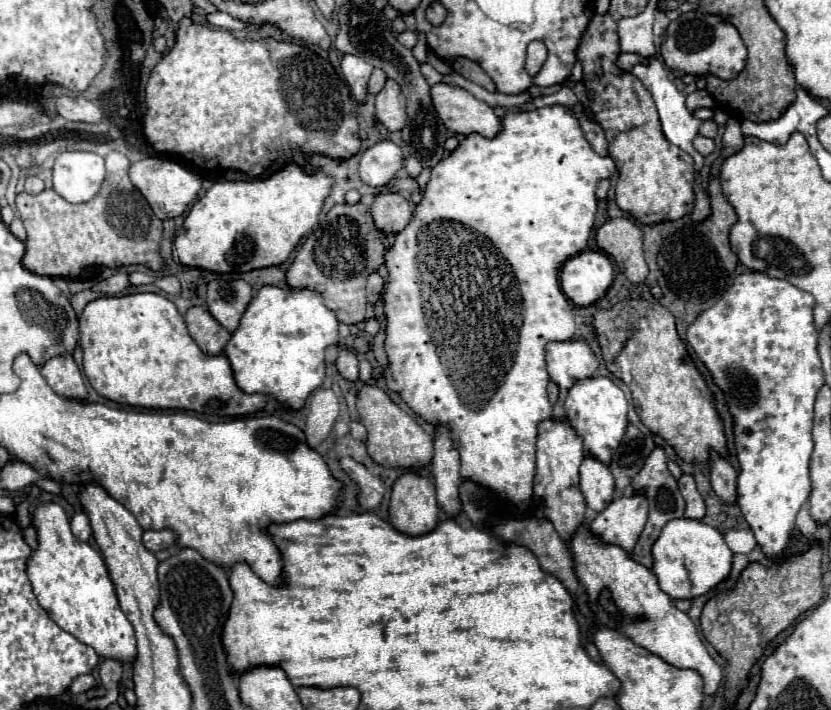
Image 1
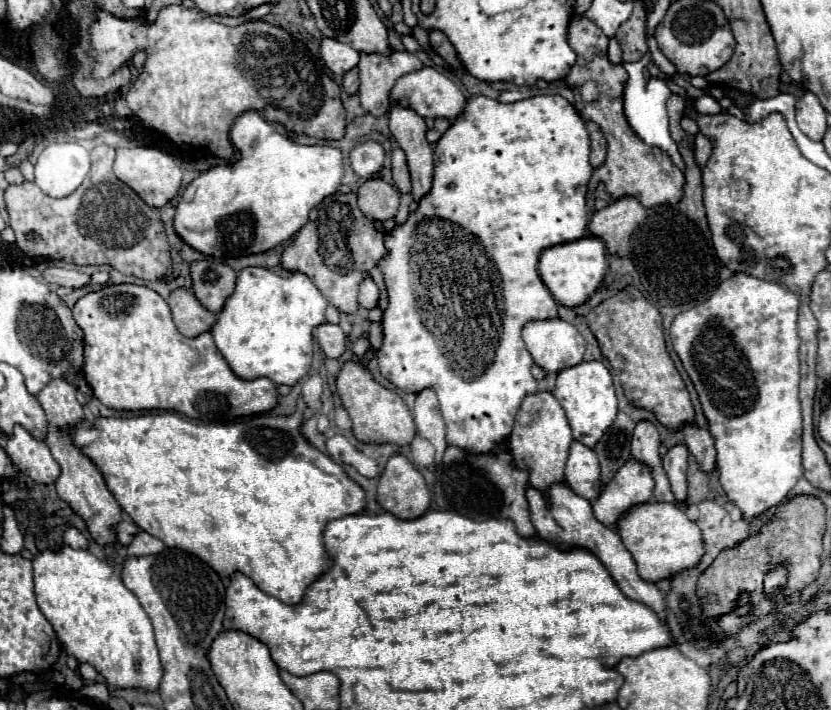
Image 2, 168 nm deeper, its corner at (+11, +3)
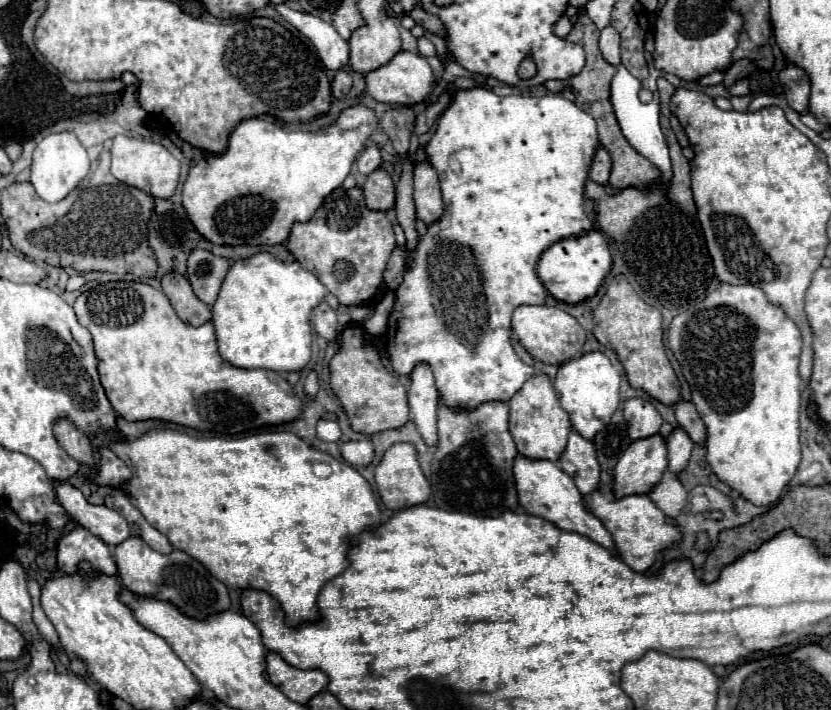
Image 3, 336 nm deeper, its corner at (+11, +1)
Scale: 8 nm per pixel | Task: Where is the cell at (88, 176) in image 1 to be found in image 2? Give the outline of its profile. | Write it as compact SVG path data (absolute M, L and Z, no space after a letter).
M77 142L47 146L35 164L35 184L49 198L65 198L89 172L89 152Z

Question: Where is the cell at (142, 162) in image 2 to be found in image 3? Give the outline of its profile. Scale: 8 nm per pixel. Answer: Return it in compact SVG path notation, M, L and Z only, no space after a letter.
M115 136L111 144L111 174L129 184L135 186L155 198L167 198L173 196L177 184L179 184L179 160L173 158L173 154L155 142L145 142L141 138L129 138L129 136Z

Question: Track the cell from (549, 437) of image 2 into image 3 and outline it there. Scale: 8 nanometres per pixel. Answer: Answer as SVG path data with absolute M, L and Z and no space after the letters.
M533 376L523 388L509 400L509 432L517 444L521 456L529 460L551 460L557 462L567 446L571 422L567 412L561 408L559 396L547 376Z

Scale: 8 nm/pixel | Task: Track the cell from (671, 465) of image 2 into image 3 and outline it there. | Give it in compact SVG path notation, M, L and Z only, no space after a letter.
M675 428L671 432L671 436L667 438L669 472L679 474L679 472L683 472L687 468L687 462L689 462L689 456L691 456L691 448L693 448L691 438L681 428Z

